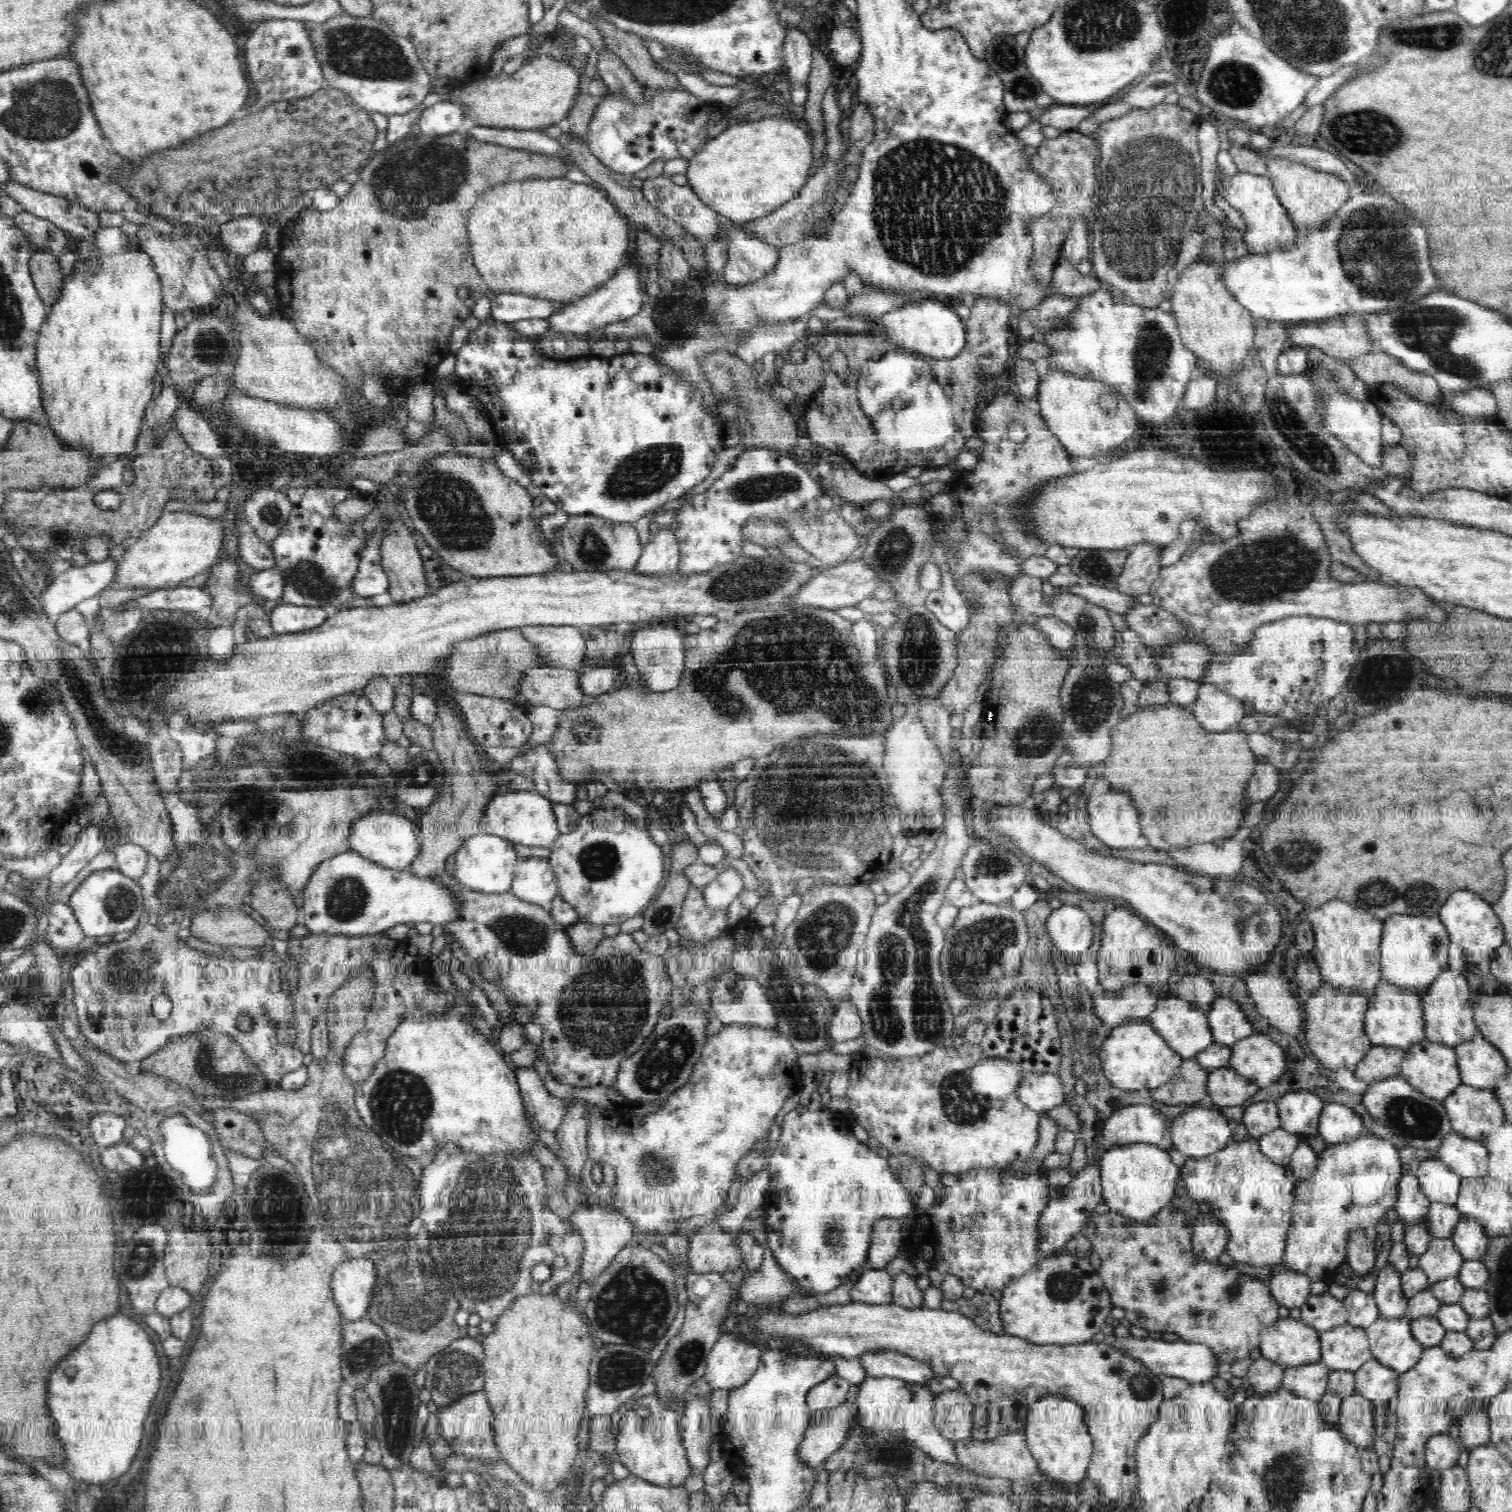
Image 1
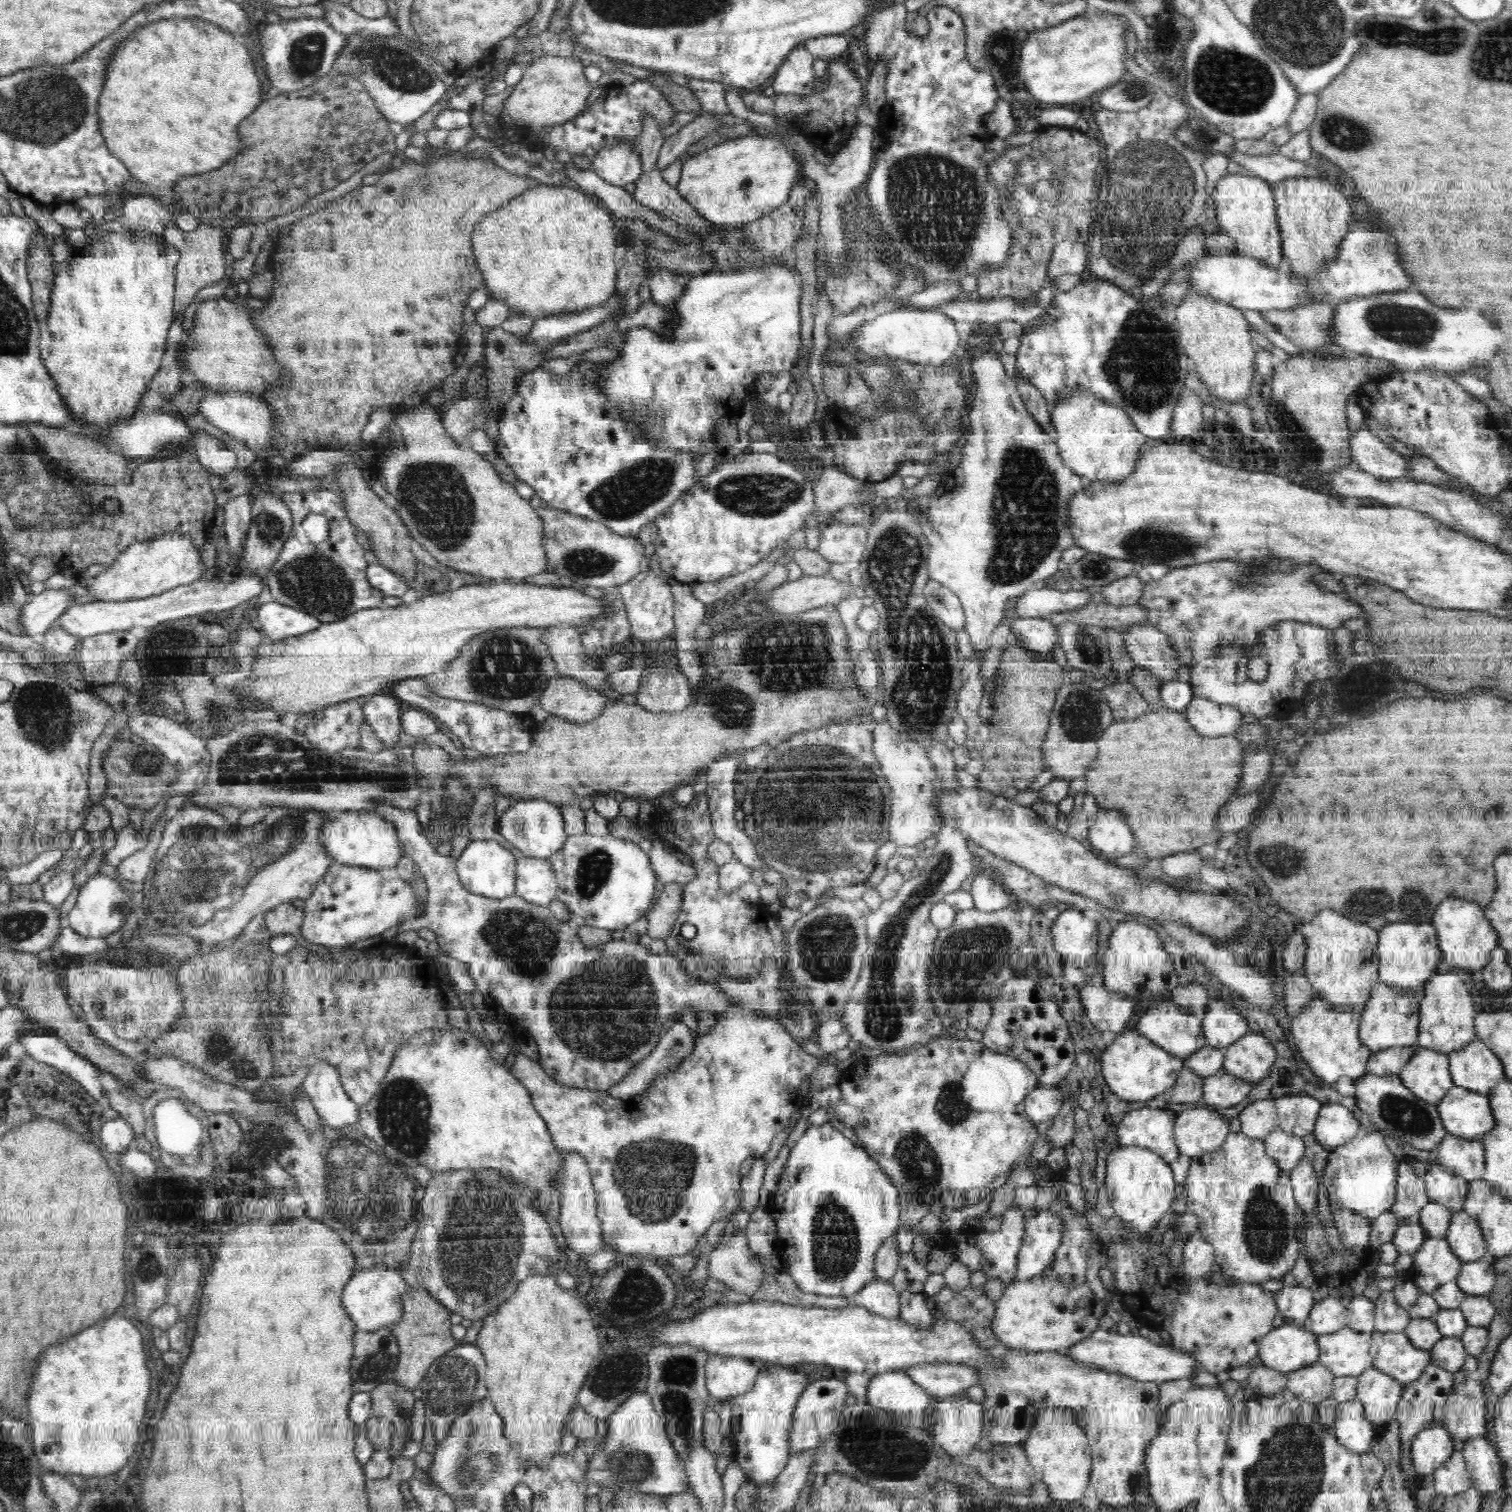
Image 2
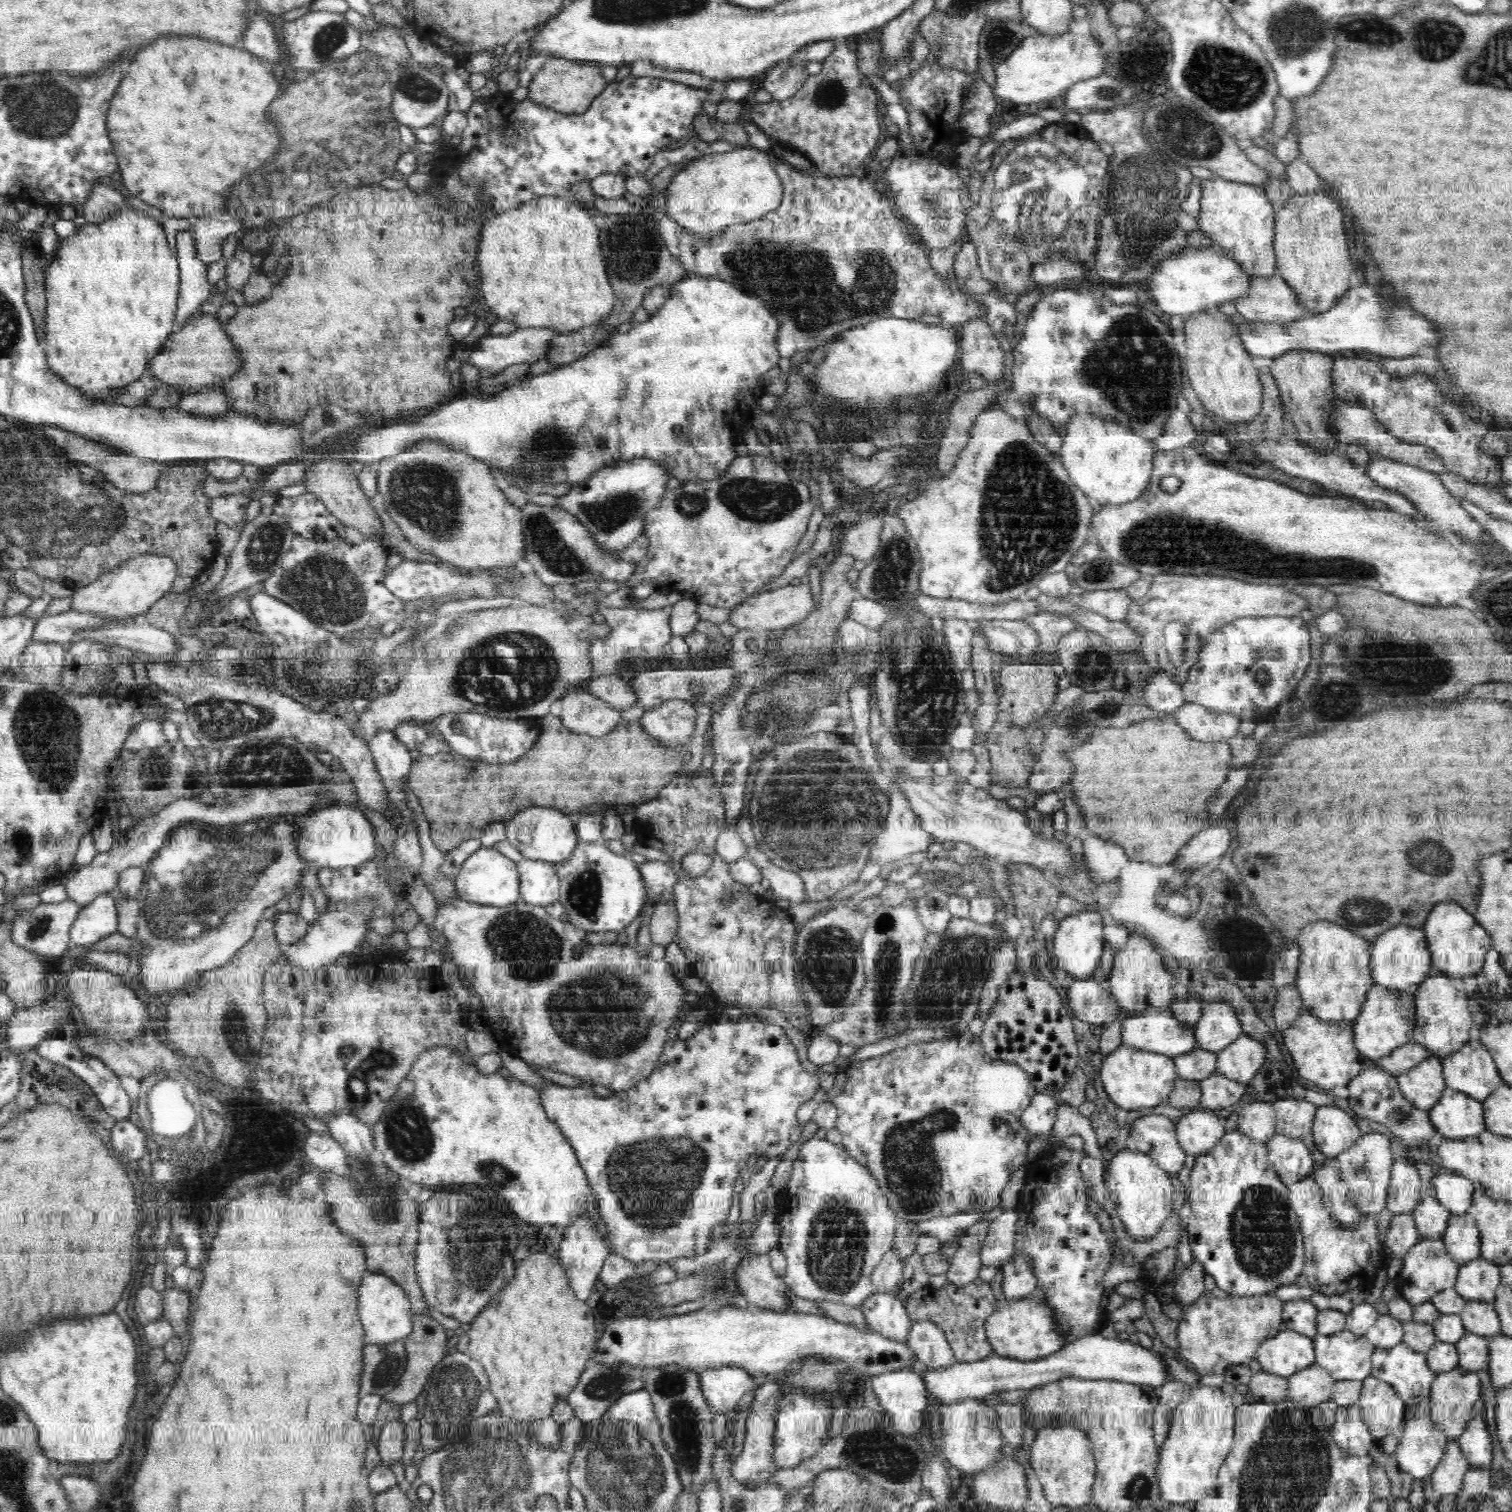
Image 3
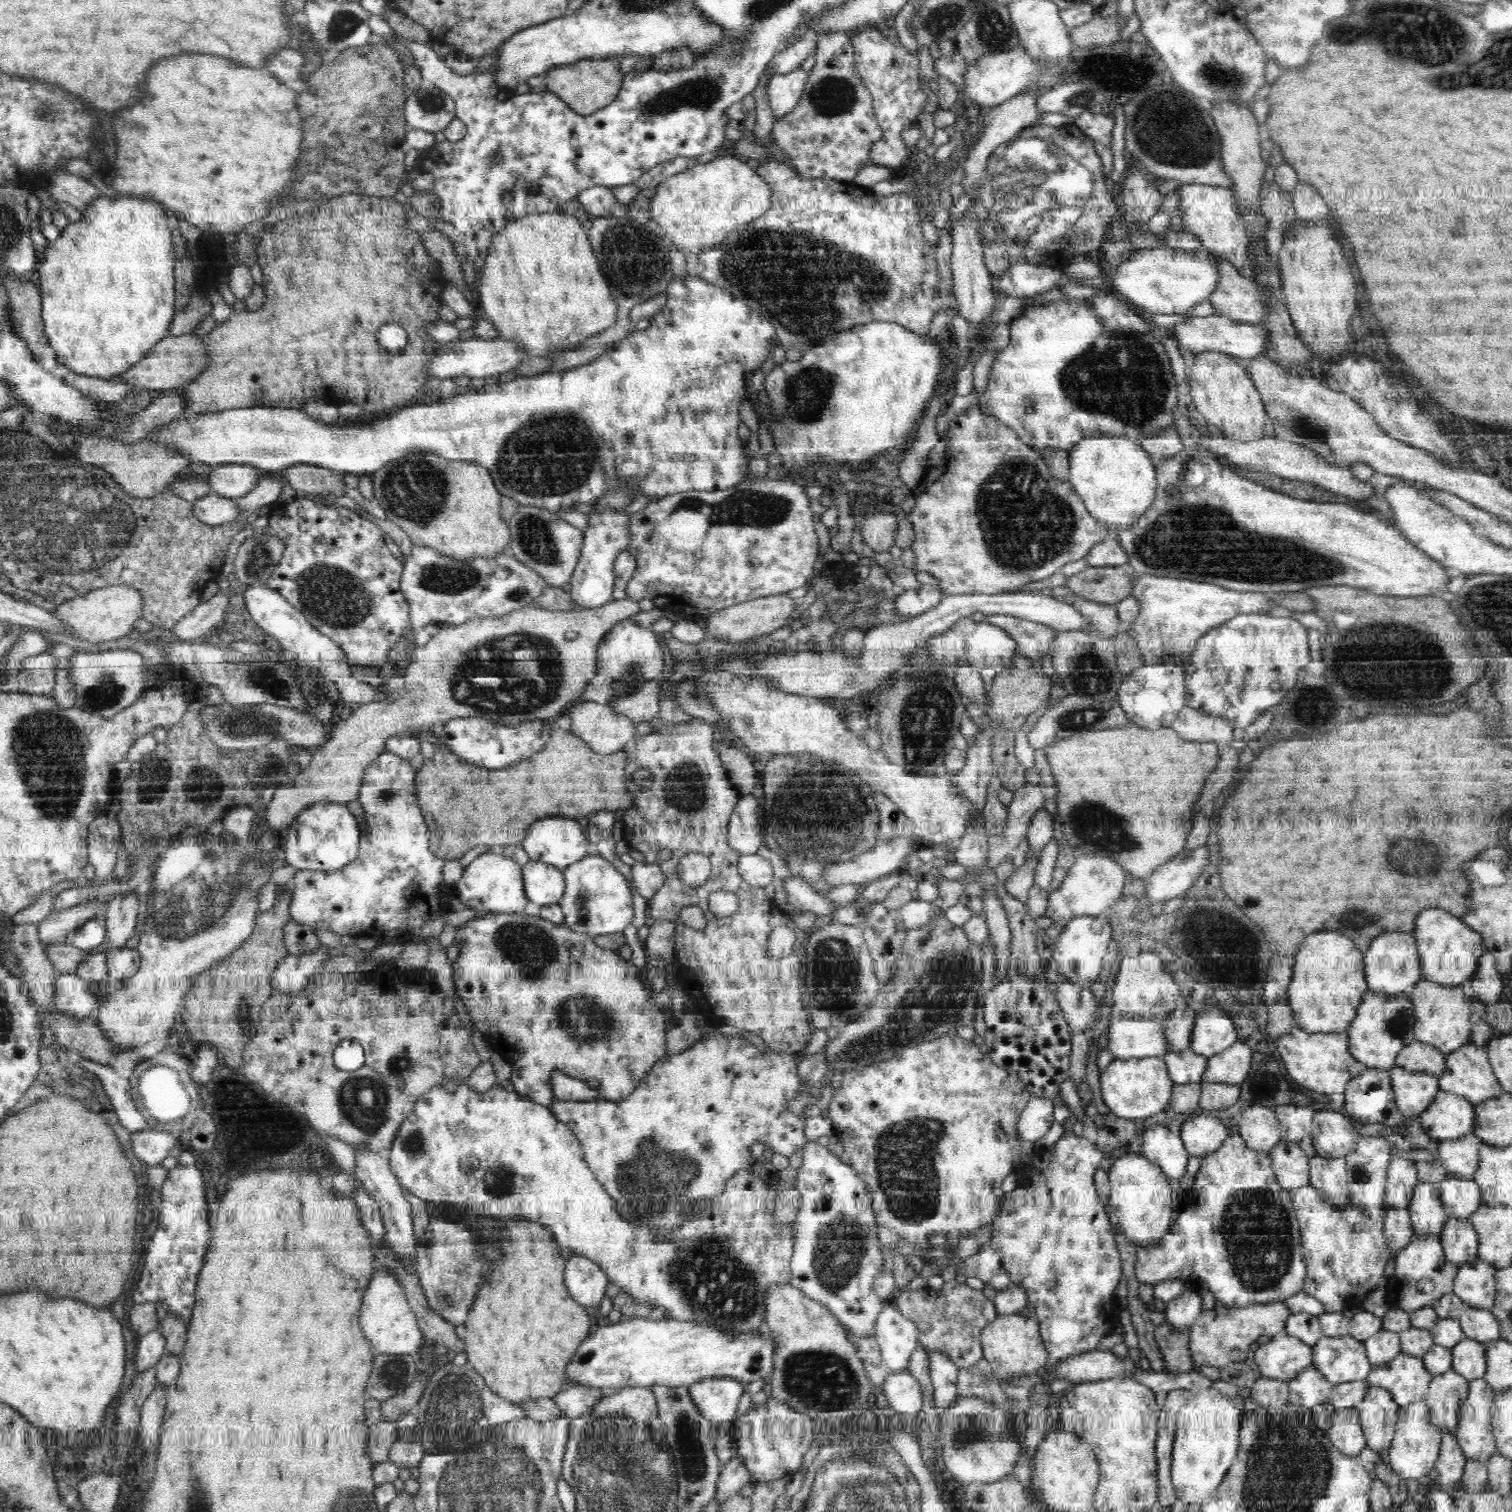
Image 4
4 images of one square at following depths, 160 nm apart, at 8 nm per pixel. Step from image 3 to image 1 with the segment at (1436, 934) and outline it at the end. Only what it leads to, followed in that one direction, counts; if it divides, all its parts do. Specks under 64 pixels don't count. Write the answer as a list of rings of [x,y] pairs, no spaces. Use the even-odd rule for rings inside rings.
[[[1458,890],[1450,894],[1450,898],[1441,906],[1437,915],[1442,924],[1445,924],[1450,943],[1460,946],[1467,962],[1478,964],[1482,960],[1491,960],[1495,956],[1495,950],[1505,943],[1504,929],[1493,906],[1474,892]]]

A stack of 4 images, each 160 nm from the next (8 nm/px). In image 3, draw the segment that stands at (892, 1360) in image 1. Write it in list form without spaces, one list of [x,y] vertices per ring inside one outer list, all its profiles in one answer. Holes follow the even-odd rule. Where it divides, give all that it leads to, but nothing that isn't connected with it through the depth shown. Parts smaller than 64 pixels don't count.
[[[1100,1333],[1088,1334],[1078,1338],[1074,1343],[1050,1356],[1034,1360],[1003,1358],[990,1355],[972,1363],[958,1363],[954,1366],[939,1367],[936,1370],[925,1370],[924,1384],[929,1396],[936,1398],[938,1404],[950,1404],[965,1398],[984,1400],[984,1396],[999,1392],[1012,1392],[1018,1389],[1030,1389],[1046,1386],[1048,1382],[1056,1382],[1060,1378],[1110,1379],[1118,1382],[1129,1382],[1160,1388],[1160,1384],[1170,1380],[1168,1366],[1154,1352],[1134,1346],[1130,1340],[1112,1340]]]

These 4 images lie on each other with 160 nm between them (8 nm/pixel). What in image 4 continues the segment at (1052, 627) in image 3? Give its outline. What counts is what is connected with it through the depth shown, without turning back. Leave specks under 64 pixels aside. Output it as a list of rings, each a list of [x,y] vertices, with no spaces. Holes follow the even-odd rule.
[[[1012,614],[988,615],[983,621],[1005,630],[1017,643],[1017,653],[1029,658],[1034,665],[1038,665],[1050,650],[1049,643],[1054,640],[1057,632],[1045,624],[1016,618]]]

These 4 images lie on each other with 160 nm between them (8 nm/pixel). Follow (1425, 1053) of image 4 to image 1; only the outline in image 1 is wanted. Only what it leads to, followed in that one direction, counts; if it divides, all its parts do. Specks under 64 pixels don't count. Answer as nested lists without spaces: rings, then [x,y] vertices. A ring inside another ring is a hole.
[[[1372,1046],[1356,1064],[1355,1075],[1365,1083],[1396,1077],[1406,1054],[1407,1050],[1403,1048]]]

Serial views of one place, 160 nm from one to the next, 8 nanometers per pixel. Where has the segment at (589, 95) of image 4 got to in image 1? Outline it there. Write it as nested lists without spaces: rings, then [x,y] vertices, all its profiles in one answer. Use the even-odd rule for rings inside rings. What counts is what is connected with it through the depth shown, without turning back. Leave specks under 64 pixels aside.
[[[538,55],[535,59],[524,61],[518,72],[510,78],[506,78],[504,73],[500,72],[494,78],[490,77],[490,80],[479,79],[472,82],[470,88],[465,86],[454,88],[454,94],[458,96],[458,100],[452,103],[462,104],[464,108],[468,108],[466,117],[472,118],[476,124],[499,129],[532,130],[550,125],[562,125],[574,106],[578,92],[580,92],[578,70],[569,65],[568,62],[555,60],[550,55]]]

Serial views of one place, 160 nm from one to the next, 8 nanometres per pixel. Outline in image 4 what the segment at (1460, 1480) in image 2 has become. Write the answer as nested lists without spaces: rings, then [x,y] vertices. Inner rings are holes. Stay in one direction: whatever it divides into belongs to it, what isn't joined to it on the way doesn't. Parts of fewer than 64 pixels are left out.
[[[1442,1432],[1439,1457],[1429,1472],[1430,1482],[1442,1490],[1451,1490],[1460,1482],[1466,1461],[1455,1435]]]

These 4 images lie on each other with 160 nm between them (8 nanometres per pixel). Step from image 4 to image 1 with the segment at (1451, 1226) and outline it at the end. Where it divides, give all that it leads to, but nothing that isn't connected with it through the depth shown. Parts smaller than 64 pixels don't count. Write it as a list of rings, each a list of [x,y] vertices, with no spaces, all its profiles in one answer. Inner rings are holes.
[[[1466,1215],[1461,1216],[1450,1238],[1465,1260],[1481,1260],[1486,1255],[1490,1240],[1485,1229]]]

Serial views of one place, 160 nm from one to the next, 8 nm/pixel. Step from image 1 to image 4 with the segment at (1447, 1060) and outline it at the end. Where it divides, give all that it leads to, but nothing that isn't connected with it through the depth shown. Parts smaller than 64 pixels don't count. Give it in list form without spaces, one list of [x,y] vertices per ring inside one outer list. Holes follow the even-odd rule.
[[[1396,1066],[1389,1071],[1397,1109],[1406,1118],[1418,1118],[1439,1091],[1439,1078],[1426,1071],[1407,1071]]]

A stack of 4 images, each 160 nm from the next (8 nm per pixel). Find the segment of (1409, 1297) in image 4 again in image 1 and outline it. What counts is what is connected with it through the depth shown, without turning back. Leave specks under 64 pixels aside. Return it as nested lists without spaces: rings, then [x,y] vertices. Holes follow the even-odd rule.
[[[1433,1238],[1424,1254],[1420,1255],[1418,1267],[1426,1273],[1432,1287],[1449,1277],[1457,1277],[1465,1259],[1460,1255],[1451,1238]]]

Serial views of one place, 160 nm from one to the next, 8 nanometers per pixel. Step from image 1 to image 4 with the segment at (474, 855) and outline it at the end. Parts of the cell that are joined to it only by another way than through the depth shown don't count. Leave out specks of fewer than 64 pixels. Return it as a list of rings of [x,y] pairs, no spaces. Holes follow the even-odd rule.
[[[492,849],[476,857],[463,873],[455,886],[458,897],[465,907],[500,914],[522,912],[526,908],[528,899],[524,892],[523,866],[501,854],[499,850]]]

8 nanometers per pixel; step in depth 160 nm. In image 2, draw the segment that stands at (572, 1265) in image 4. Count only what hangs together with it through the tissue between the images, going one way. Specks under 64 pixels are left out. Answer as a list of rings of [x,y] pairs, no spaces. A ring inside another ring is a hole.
[[[575,1152],[564,1153],[564,1168],[561,1183],[561,1214],[558,1230],[564,1235],[573,1257],[585,1261],[592,1254],[602,1251],[603,1235],[597,1216],[597,1194],[592,1184],[592,1175],[585,1158]]]

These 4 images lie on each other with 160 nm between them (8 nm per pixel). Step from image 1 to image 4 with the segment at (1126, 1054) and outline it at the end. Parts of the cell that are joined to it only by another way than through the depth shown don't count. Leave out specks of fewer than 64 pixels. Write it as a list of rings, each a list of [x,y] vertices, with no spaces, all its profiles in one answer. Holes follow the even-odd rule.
[[[1162,1057],[1116,1058],[1100,1075],[1104,1104],[1120,1118],[1150,1120],[1168,1109],[1174,1082]]]

